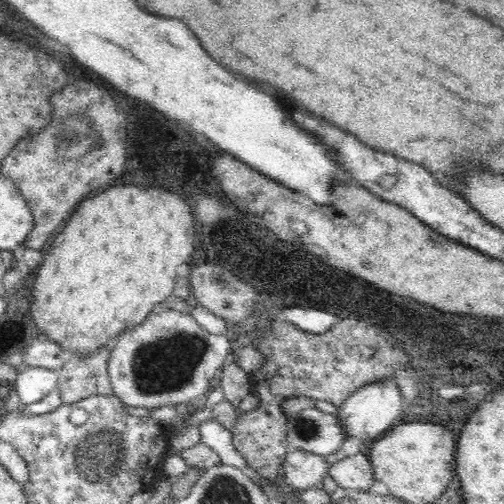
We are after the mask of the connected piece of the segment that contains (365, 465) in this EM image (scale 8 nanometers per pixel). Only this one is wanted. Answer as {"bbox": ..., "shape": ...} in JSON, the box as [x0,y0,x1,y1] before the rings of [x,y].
{"bbox":[328,449,375,491],"shape":[[[365,449],[330,464],[328,474],[338,486],[359,491],[368,490],[375,481],[373,466]]]}

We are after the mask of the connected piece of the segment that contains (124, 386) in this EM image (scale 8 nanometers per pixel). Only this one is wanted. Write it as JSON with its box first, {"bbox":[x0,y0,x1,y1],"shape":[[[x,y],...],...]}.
{"bbox":[108,308,231,410],"shape":[[[168,308],[161,313],[151,313],[140,326],[126,328],[126,331],[110,347],[108,375],[110,375],[113,394],[118,396],[126,406],[134,406],[142,410],[196,401],[212,389],[208,385],[210,380],[214,378],[216,372],[222,370],[222,362],[226,360],[228,352],[231,352],[230,337],[208,332],[188,312],[182,313]]]}

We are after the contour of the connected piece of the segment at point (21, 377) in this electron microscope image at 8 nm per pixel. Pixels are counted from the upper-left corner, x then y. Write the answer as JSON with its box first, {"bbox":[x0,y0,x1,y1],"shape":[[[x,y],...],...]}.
{"bbox":[16,366,59,406],"shape":[[[30,366],[17,373],[16,390],[23,406],[43,400],[56,388],[59,388],[59,376],[54,370]]]}

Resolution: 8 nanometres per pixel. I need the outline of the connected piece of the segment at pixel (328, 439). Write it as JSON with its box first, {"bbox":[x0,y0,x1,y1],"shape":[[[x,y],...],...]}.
{"bbox":[285,406,346,457],"shape":[[[315,406],[288,417],[285,433],[289,449],[323,457],[336,452],[346,440],[337,413],[324,413]]]}

